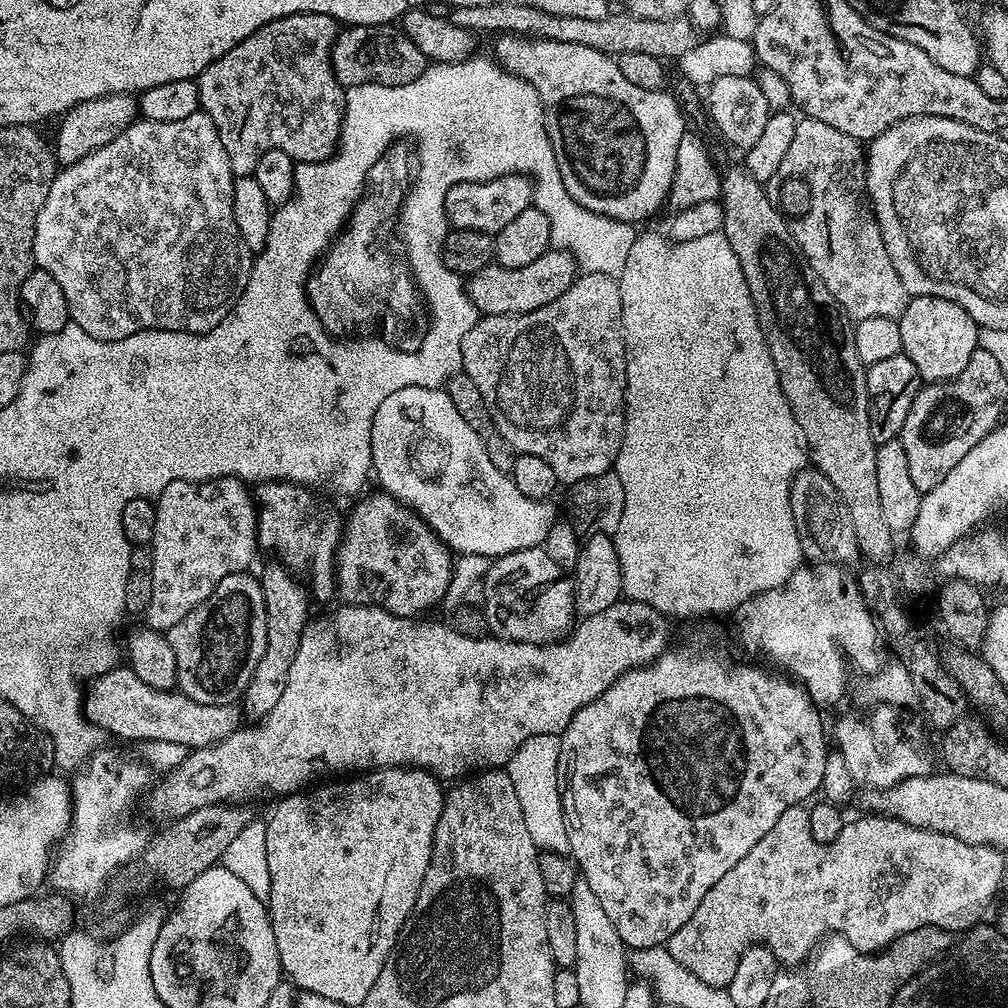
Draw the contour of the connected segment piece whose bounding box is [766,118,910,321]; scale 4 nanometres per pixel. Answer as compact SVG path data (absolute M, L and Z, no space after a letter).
M801 119L794 130L794 142L790 142L786 158L782 158L782 166L767 178L766 191L770 202L779 212L787 213L788 228L804 252L808 265L816 271L818 278L822 278L826 290L834 294L845 313L853 321L862 318L896 320L901 316L910 297L902 286L902 278L898 278L898 270L894 270L880 233L880 223L866 195L866 152L861 141L842 134L842 130L834 130L834 126L826 126L826 122Z

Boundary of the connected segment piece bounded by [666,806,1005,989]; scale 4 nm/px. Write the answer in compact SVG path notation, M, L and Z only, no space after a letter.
M797 806L786 810L786 814L782 814L782 818L778 818L778 822L774 822L774 830L770 830L770 834L761 838L758 846L752 847L750 854L746 854L746 858L738 858L734 870L726 870L726 874L722 874L722 878L718 878L718 882L714 882L714 886L710 886L706 898L702 898L702 902L698 902L698 910L694 910L694 914L690 914L690 922L686 922L686 926L682 926L669 938L666 946L670 950L674 962L678 962L678 966L690 970L690 974L694 974L694 978L702 978L702 982L706 982L706 986L727 989L730 978L734 978L734 970L738 970L738 962L742 958L742 954L748 948L763 946L770 950L777 965L800 966L817 951L821 941L833 934L850 942L850 946L854 946L860 952L875 954L887 949L899 936L904 936L908 932L917 932L920 928L940 928L949 934L963 934L975 928L985 919L984 911L991 906L992 899L996 896L996 890L1000 886L1000 878L1004 874L1005 853L1001 849L991 848L985 844L967 844L953 836L932 832L928 828L915 828L906 822L889 818L883 814L868 815L872 816L864 816L861 820L854 821L853 824L852 821L845 823L844 829L838 834L838 838L834 838L834 842L819 844L810 834L808 808Z

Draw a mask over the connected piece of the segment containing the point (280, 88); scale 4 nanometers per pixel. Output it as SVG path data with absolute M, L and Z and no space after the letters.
M313 12L290 14L254 30L250 38L238 42L238 46L200 73L200 107L214 122L218 138L222 138L233 177L253 175L267 151L284 151L302 164L319 164L336 155L346 99L345 89L336 81L332 69L332 47L337 35L338 22L332 16Z

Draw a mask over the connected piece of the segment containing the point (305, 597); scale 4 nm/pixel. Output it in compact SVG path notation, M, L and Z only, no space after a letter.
M271 563L266 565L264 573L259 573L258 576L266 610L266 650L262 650L262 658L258 658L258 666L254 666L254 674L244 687L242 697L243 715L253 716L253 721L256 722L263 720L266 714L270 714L270 710L274 710L274 706L278 706L278 698L282 698L282 690L290 674L294 654L298 654L298 642L302 638L304 627L310 622L309 589L303 583L300 585L296 581L299 579L290 574L289 569L282 563Z

